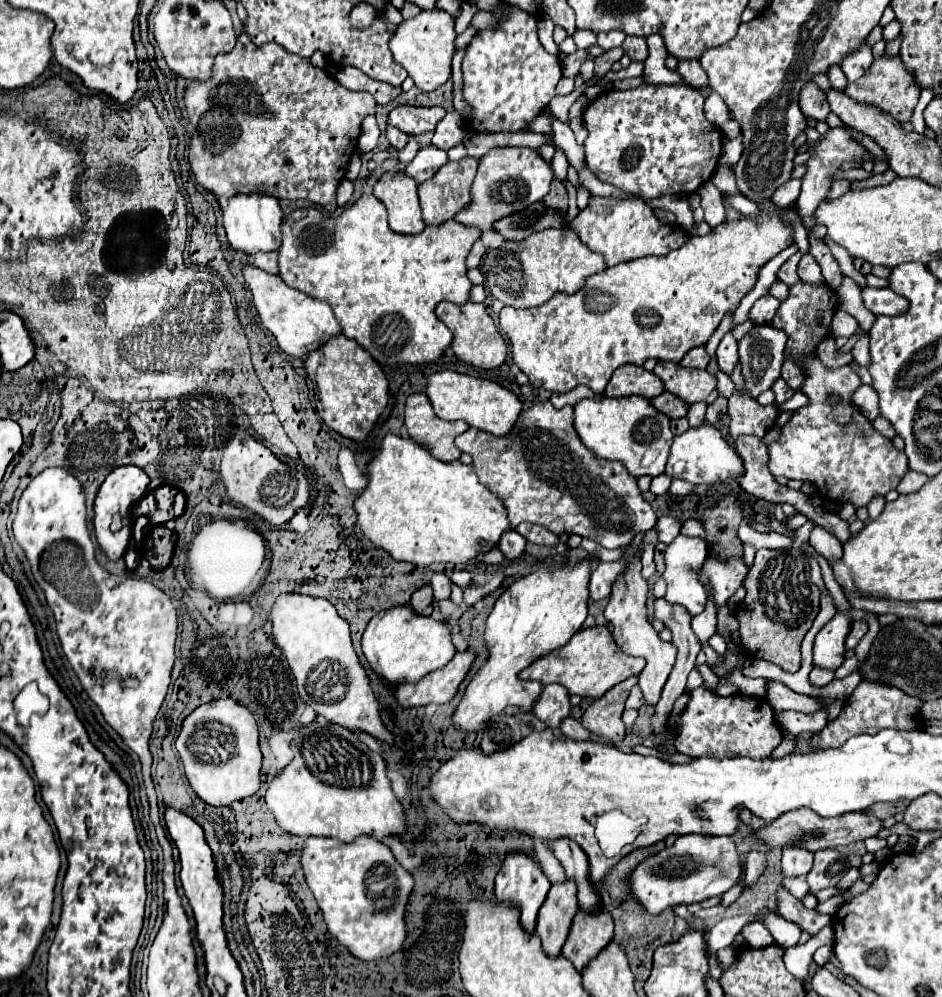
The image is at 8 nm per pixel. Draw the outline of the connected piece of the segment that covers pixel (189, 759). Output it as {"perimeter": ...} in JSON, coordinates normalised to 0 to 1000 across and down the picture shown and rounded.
{"perimeter":[[[243,700],[213,706],[194,722],[188,754],[205,794],[224,808],[241,808],[275,792],[277,752],[273,726],[260,708]]]}

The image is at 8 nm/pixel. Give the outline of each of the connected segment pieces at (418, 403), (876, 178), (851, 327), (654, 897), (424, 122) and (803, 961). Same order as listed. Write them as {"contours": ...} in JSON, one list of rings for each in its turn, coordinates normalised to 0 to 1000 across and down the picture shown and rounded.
{"contours":[[[[445,393],[436,395],[430,403],[430,427],[438,441],[458,453],[468,463],[481,463],[489,457],[489,451],[481,445],[483,437],[498,427],[492,421],[475,423],[462,417],[455,399]]],[[[943,170],[941,173],[935,175],[928,175],[916,182],[904,182],[902,191],[912,191],[914,189],[924,189],[944,185],[952,178],[952,175],[948,171]]],[[[897,312],[886,313],[886,317],[884,317],[884,325],[882,325],[882,333],[885,338],[900,338],[902,339],[907,336],[908,331],[910,330],[910,321],[906,319],[906,317],[901,317],[901,315]]],[[[727,837],[721,839],[714,849],[706,849],[702,855],[674,869],[674,875],[666,881],[666,891],[674,905],[678,905],[691,919],[700,919],[708,911],[717,911],[721,907],[736,907],[755,899],[765,899],[782,887],[785,875],[785,859],[774,839],[751,841],[744,837]]],[[[419,106],[413,114],[413,124],[432,134],[447,134],[462,130],[470,116],[472,110],[468,106]]],[[[876,929],[874,933],[869,933],[869,937],[861,939],[855,947],[844,947],[844,949],[838,949],[831,953],[831,965],[833,965],[833,971],[846,981],[846,983],[852,983],[859,979],[859,967],[863,963],[863,955],[874,949],[874,947],[884,947],[884,939],[886,939],[886,933],[884,929]]]]}

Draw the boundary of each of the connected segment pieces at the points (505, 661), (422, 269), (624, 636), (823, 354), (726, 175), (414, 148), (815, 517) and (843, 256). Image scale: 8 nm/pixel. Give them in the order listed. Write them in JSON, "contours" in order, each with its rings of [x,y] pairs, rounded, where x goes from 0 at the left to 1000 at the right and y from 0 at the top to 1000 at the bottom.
{"contours":[[[[625,556],[608,568],[585,566],[581,570],[572,570],[568,576],[549,580],[528,600],[513,636],[519,660],[496,686],[494,696],[479,720],[479,728],[485,734],[508,734],[519,720],[534,714],[540,706],[551,708],[555,714],[564,712],[576,688],[570,683],[553,682],[549,674],[562,668],[568,660],[602,646],[619,628],[625,616],[625,582],[632,564],[636,564],[636,560]]],[[[383,197],[379,203],[370,205],[360,217],[345,217],[343,213],[339,213],[337,209],[320,209],[320,211],[313,211],[309,217],[305,217],[300,223],[298,223],[298,249],[294,251],[296,253],[296,277],[300,279],[300,283],[317,293],[324,293],[328,295],[330,299],[337,299],[337,301],[343,301],[347,303],[354,313],[356,313],[356,319],[360,321],[362,329],[364,329],[364,335],[377,343],[381,343],[400,363],[404,365],[419,365],[419,363],[426,363],[426,365],[453,365],[453,363],[462,363],[470,351],[479,345],[481,341],[481,335],[475,333],[475,327],[462,317],[462,307],[468,303],[468,301],[479,301],[483,305],[492,305],[498,301],[498,289],[500,289],[500,283],[496,279],[496,267],[494,267],[494,257],[498,255],[502,243],[511,237],[511,233],[506,229],[500,229],[500,227],[487,227],[487,223],[479,221],[479,223],[470,223],[470,227],[453,227],[447,235],[443,237],[432,237],[432,235],[421,235],[413,229],[411,225],[411,211],[409,207],[398,199],[398,197]]],[[[680,562],[670,564],[670,568],[666,570],[666,576],[659,576],[649,592],[649,602],[642,610],[642,620],[649,626],[649,634],[651,640],[655,644],[655,648],[666,654],[668,658],[680,658],[685,660],[685,670],[678,676],[678,690],[683,694],[683,702],[689,708],[695,708],[700,704],[700,696],[714,672],[717,666],[717,658],[719,652],[712,644],[704,644],[695,630],[691,628],[691,624],[687,622],[687,612],[685,612],[685,602],[687,602],[687,584],[680,578]]],[[[876,339],[869,349],[867,349],[867,357],[872,361],[872,365],[880,371],[886,371],[886,369],[893,369],[893,367],[899,367],[906,359],[903,359],[903,353],[897,353],[893,355],[889,349],[886,349],[886,343],[884,339]]],[[[763,164],[755,183],[761,187],[761,191],[765,191],[768,195],[785,195],[785,189],[780,189],[780,173],[774,166]]],[[[435,135],[434,142],[427,150],[423,151],[421,153],[424,161],[432,165],[442,156],[444,150],[445,146],[444,143],[441,141],[441,136]]],[[[787,437],[787,439],[782,441],[782,453],[787,455],[787,459],[789,459],[789,463],[791,463],[791,471],[793,471],[791,477],[789,477],[789,481],[787,481],[787,489],[789,489],[791,493],[795,493],[795,495],[801,497],[801,499],[810,499],[810,502],[816,499],[816,504],[827,504],[827,506],[838,504],[838,506],[842,506],[848,514],[852,514],[859,522],[863,522],[865,526],[884,532],[886,538],[889,538],[893,544],[897,544],[899,540],[903,540],[903,536],[901,536],[901,526],[899,526],[897,522],[893,522],[889,516],[878,514],[878,512],[874,512],[872,508],[865,508],[865,506],[863,506],[863,495],[852,495],[850,491],[840,491],[840,489],[829,487],[829,485],[823,483],[823,477],[816,473],[816,467],[814,467],[814,463],[816,463],[814,447],[810,447],[810,443],[808,443],[806,439]]],[[[882,241],[882,254],[884,258],[890,262],[894,273],[907,280],[914,290],[920,287],[918,277],[908,270],[906,266],[906,259],[902,255],[895,249],[891,247],[884,241]]]]}

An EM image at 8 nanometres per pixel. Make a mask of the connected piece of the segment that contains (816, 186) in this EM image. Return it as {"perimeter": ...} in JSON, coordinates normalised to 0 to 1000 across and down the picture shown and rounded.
{"perimeter":[[[891,126],[891,128],[880,128],[878,134],[872,136],[872,140],[867,140],[857,152],[861,154],[861,158],[855,162],[855,177],[850,179],[852,187],[850,187],[850,197],[846,199],[846,209],[848,209],[848,217],[855,225],[855,229],[861,229],[865,227],[865,221],[863,221],[863,213],[865,209],[869,207],[869,203],[878,197],[882,185],[884,185],[884,177],[889,173],[895,171],[895,164],[897,162],[908,162],[908,164],[916,164],[918,158],[923,156],[923,150],[910,142],[906,136],[903,136],[903,128],[901,126]]]}

